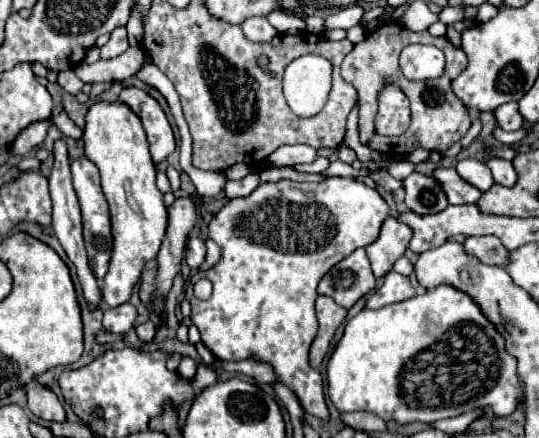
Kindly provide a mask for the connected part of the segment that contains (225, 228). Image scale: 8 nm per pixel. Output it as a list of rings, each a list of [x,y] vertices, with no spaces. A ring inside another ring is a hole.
[[[328,178],[320,184],[314,184],[314,182],[304,182],[304,184],[298,184],[298,182],[290,182],[290,180],[284,180],[284,182],[274,182],[274,184],[260,184],[248,198],[236,198],[236,200],[230,200],[214,218],[212,222],[208,224],[208,236],[222,248],[222,254],[220,254],[220,260],[214,264],[214,268],[206,270],[206,272],[198,272],[194,274],[190,280],[188,280],[188,288],[186,288],[186,298],[188,302],[192,304],[192,322],[196,324],[196,328],[200,330],[200,336],[202,336],[202,342],[204,346],[220,360],[244,360],[244,358],[258,358],[262,362],[270,362],[274,366],[274,372],[278,376],[278,380],[282,384],[286,384],[300,400],[300,404],[304,406],[304,410],[324,422],[330,420],[330,410],[328,410],[328,404],[326,404],[326,398],[324,398],[324,380],[322,380],[322,374],[316,370],[316,368],[310,368],[308,364],[308,350],[310,350],[310,344],[314,342],[314,336],[318,332],[318,318],[316,318],[316,312],[314,312],[314,300],[318,298],[318,282],[322,280],[322,276],[334,266],[338,264],[340,260],[344,260],[348,254],[352,254],[356,248],[360,246],[368,246],[372,244],[376,238],[378,238],[378,232],[380,232],[380,226],[382,222],[388,218],[388,204],[384,202],[384,198],[370,186],[366,186],[364,182],[360,180],[354,180],[354,178]],[[200,278],[208,278],[212,282],[212,296],[208,300],[198,300],[194,296],[194,290],[192,286],[200,280]]]

